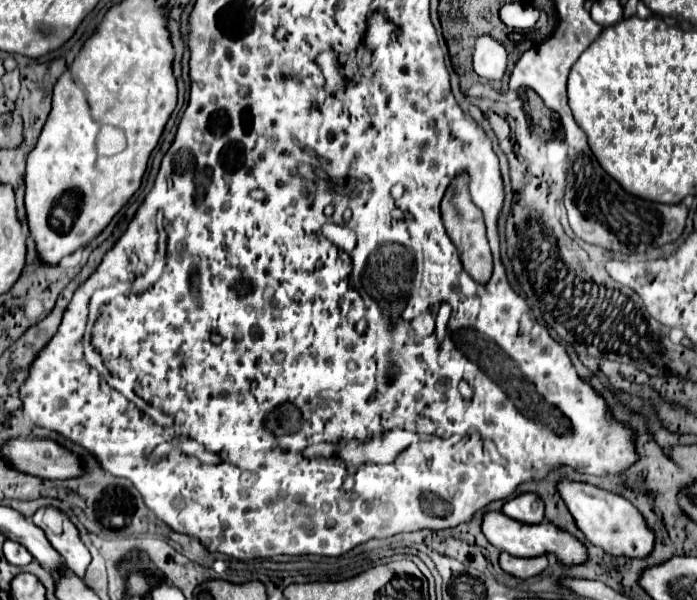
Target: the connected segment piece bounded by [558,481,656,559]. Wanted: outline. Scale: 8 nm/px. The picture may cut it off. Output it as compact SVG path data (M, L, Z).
M560 481L558 491L572 513L578 529L584 533L586 541L594 547L600 547L604 553L612 557L628 557L628 559L646 559L656 545L654 531L648 527L640 511L620 495L608 493L604 489L592 487L588 483L572 483Z

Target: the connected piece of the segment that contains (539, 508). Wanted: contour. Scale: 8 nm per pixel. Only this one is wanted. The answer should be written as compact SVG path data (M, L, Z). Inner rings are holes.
M524 493L524 495L518 495L510 501L506 501L506 505L502 507L502 513L508 515L510 519L526 523L526 525L536 525L536 523L544 521L544 505L532 493Z

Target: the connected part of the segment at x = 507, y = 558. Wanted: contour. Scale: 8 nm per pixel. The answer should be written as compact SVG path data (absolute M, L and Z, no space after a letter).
M500 553L500 569L518 579L530 579L540 575L548 565L548 559L516 559L508 553Z

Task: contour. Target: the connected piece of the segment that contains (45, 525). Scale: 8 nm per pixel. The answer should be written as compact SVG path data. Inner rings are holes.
M44 507L44 509L36 511L32 521L36 527L40 527L46 533L46 539L60 553L64 565L74 575L84 579L86 569L90 565L90 551L80 541L78 529L68 519L68 515L64 515L62 511L58 511L54 507Z

